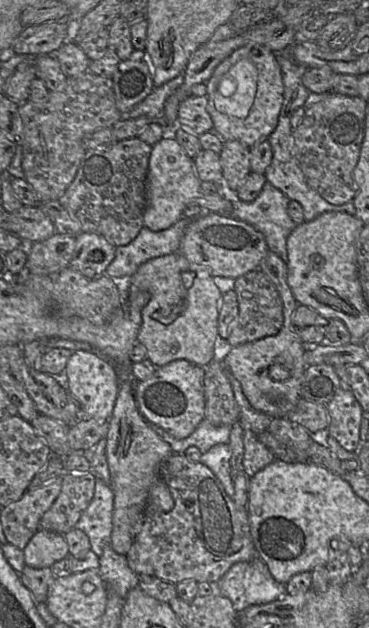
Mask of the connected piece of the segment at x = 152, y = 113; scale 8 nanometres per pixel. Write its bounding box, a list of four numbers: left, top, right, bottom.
[121,74,184,125]

